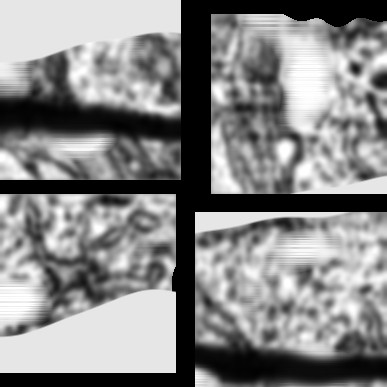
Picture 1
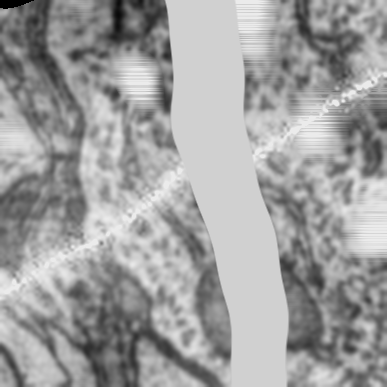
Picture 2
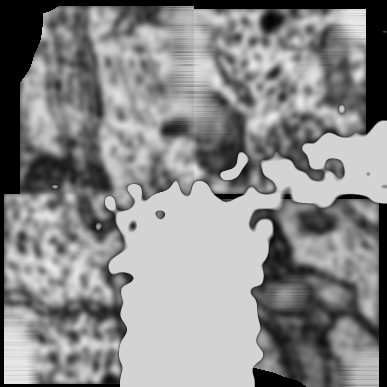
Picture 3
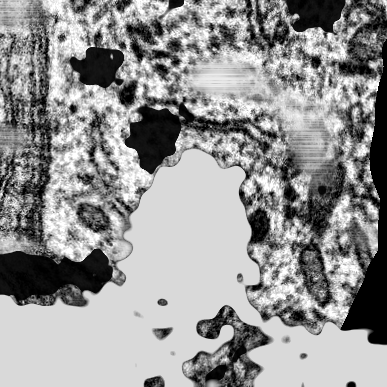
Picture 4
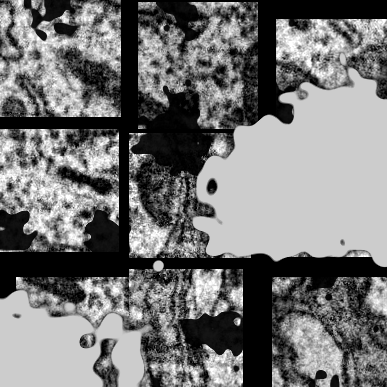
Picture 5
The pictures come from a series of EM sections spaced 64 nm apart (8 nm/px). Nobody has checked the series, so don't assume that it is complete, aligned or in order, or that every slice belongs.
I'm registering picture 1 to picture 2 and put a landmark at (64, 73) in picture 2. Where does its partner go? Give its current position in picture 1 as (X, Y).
(281, 109)

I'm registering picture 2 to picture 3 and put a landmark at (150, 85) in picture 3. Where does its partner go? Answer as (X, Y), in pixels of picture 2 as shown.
(119, 102)

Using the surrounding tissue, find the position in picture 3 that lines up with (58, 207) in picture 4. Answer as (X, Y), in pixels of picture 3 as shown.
(290, 229)

